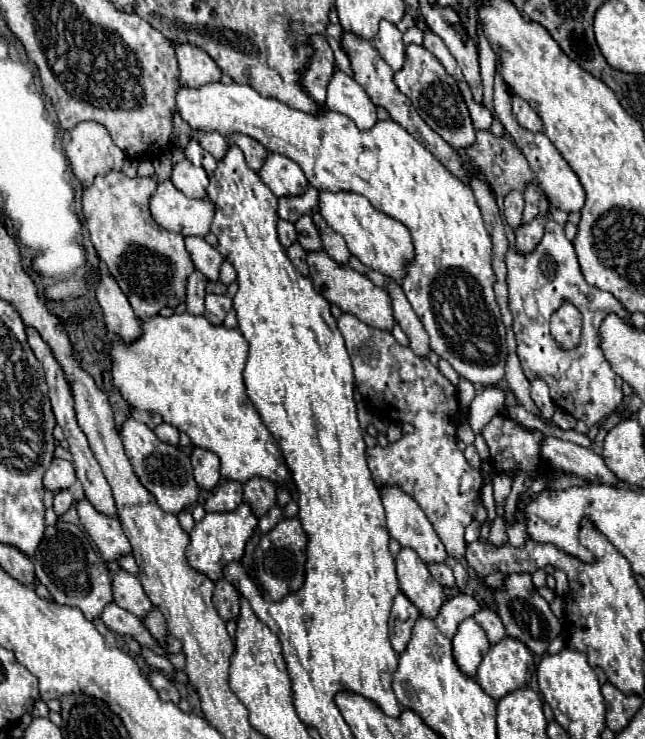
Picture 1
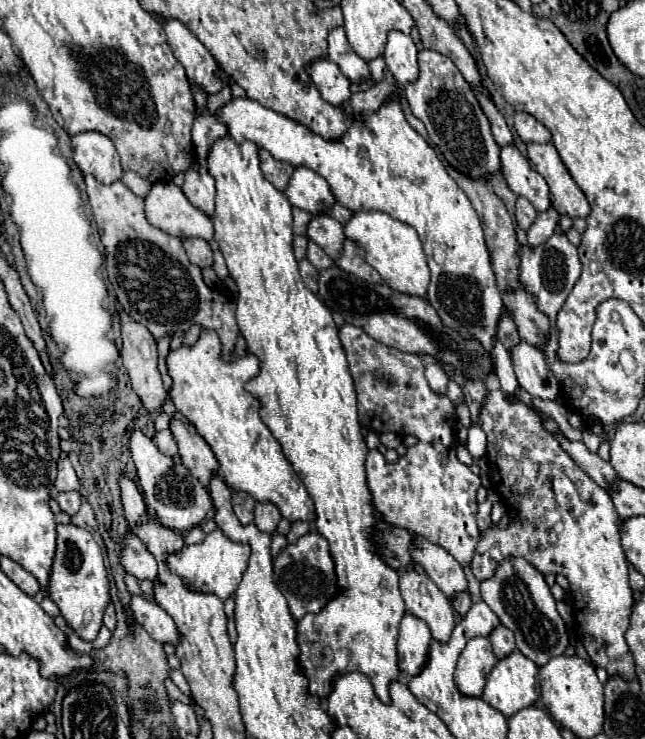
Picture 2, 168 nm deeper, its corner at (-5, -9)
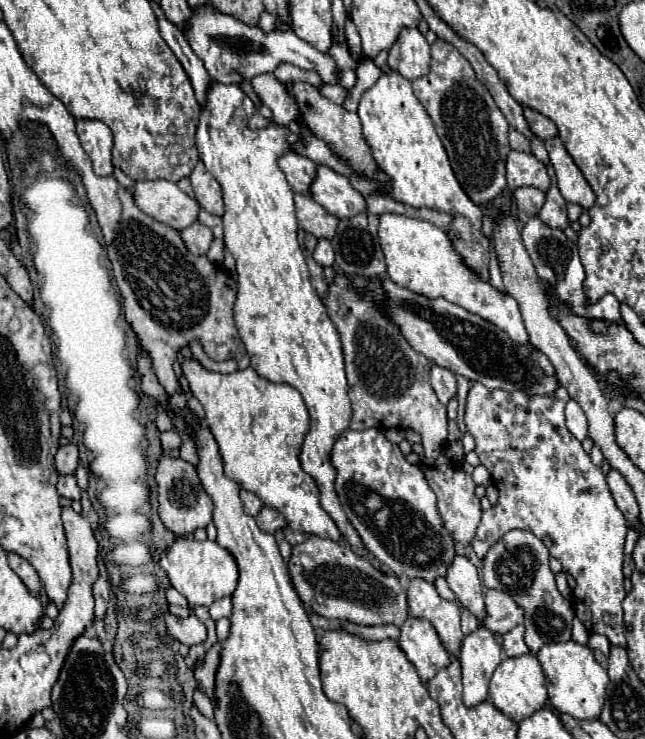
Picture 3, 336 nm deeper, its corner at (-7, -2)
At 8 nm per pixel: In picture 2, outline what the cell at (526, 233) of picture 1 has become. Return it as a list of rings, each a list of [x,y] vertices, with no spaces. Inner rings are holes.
[[[549,208],[545,214],[539,214],[527,232],[527,244],[531,248],[535,248],[535,246],[547,242],[547,238],[555,232],[557,220],[559,220],[559,214],[555,208]]]

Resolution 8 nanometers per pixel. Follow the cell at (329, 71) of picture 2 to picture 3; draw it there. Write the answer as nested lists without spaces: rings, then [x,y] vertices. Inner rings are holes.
[[[211,3],[195,7],[187,19],[185,39],[191,45],[193,53],[203,61],[211,79],[219,83],[241,83],[253,79],[261,73],[273,73],[279,63],[291,63],[301,69],[317,71],[325,83],[337,83],[337,65],[329,53],[321,53],[311,47],[307,41],[299,39],[293,29],[273,29],[265,33],[259,25],[247,25],[233,15],[221,13]]]

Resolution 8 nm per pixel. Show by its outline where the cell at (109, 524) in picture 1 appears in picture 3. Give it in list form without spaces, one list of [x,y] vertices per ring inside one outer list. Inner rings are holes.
[[[179,537],[171,547],[165,549],[161,557],[161,567],[169,575],[171,585],[187,597],[191,607],[205,605],[209,607],[213,601],[233,595],[237,587],[237,563],[229,551],[219,547],[215,541],[195,541],[193,537]]]

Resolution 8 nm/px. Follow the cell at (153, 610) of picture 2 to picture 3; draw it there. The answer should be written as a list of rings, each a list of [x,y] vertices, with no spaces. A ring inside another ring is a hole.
[[[165,613],[163,619],[165,619],[165,623],[167,623],[169,633],[171,633],[177,641],[181,641],[183,645],[187,645],[187,647],[199,645],[199,643],[203,643],[203,641],[207,639],[207,629],[205,629],[205,625],[195,617],[195,613],[191,613],[187,619],[179,619],[179,617],[171,615],[171,613]]]

